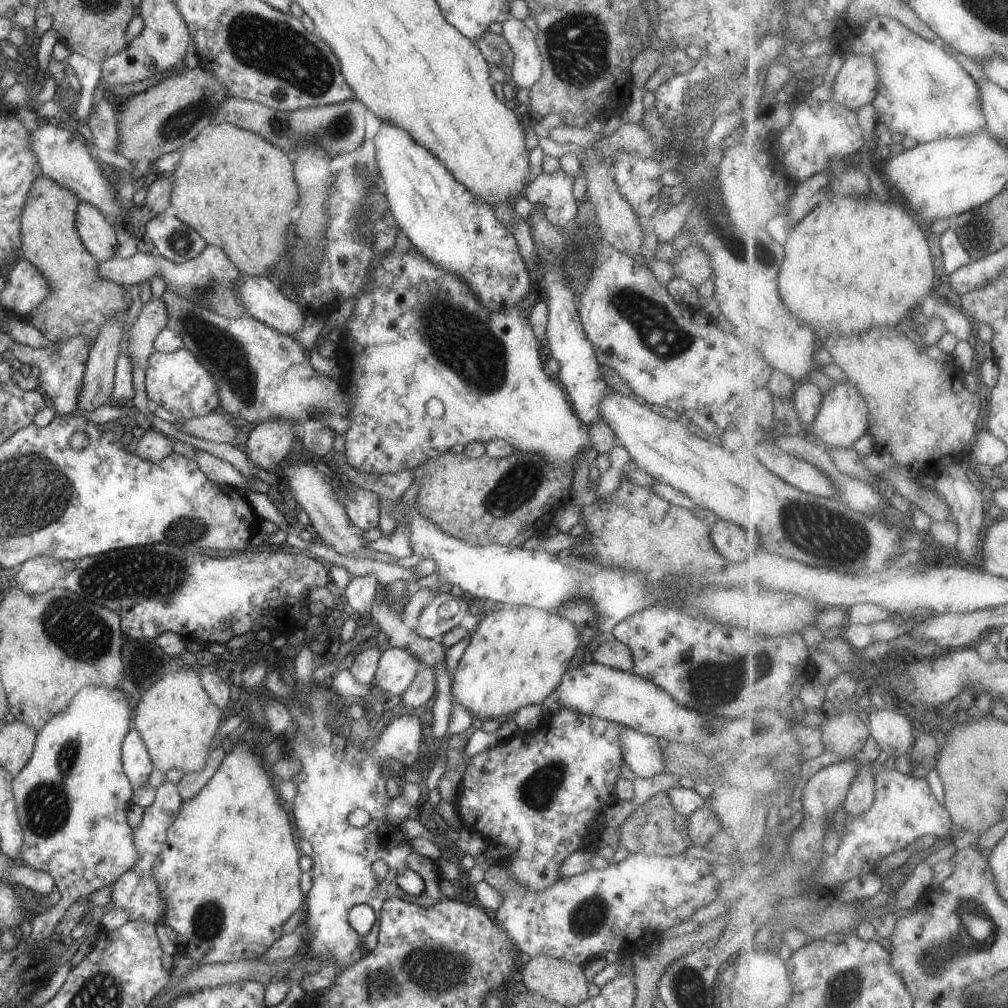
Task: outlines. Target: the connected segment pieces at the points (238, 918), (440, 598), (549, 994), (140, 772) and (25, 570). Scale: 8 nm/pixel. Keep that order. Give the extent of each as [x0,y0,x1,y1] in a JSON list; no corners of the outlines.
[[154,743,304,964],[417,592,474,642],[519,956,590,1007],[121,729,154,791],[15,555,66,595]]

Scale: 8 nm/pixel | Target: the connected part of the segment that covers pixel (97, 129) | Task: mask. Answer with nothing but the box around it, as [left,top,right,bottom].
[86,98,119,152]

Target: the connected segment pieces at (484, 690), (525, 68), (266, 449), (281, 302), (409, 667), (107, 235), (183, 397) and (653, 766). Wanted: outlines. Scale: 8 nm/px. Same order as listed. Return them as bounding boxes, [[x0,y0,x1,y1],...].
[[451,606,582,720],[502,17,542,89],[246,421,300,472],[234,274,305,336],[372,647,421,697],[75,202,119,263],[144,348,219,419],[620,726,665,778]]

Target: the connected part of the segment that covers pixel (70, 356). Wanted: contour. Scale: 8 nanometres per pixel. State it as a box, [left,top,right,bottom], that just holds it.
[7,336,90,415]

